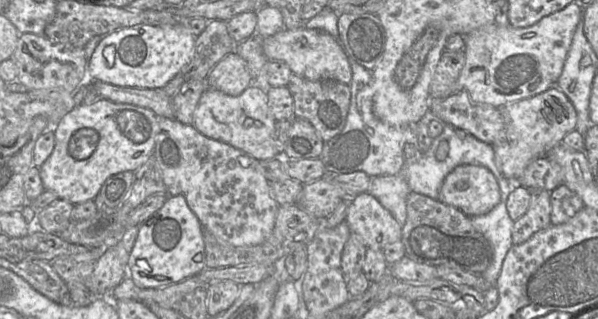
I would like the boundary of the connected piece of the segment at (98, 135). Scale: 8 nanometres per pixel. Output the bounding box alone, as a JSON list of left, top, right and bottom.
[39,98,159,205]

